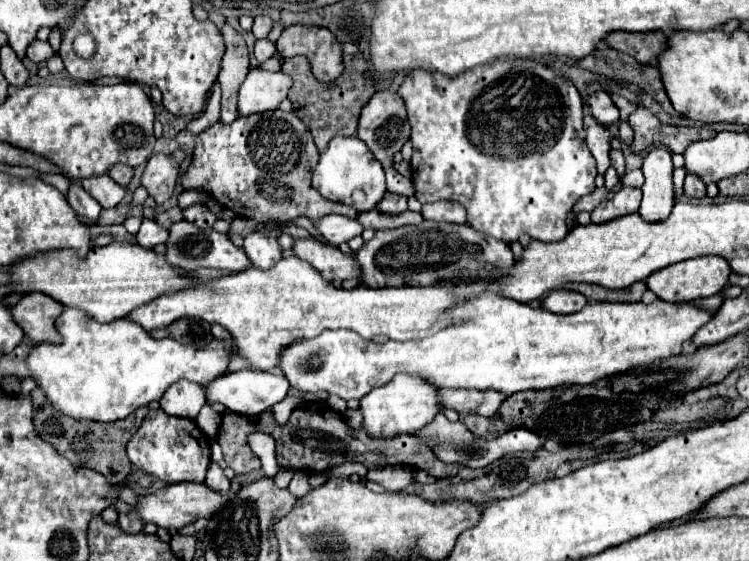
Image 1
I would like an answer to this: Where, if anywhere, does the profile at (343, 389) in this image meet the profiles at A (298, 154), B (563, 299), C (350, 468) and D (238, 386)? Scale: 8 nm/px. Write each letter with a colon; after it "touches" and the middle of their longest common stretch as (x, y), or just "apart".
A: apart
B: touches (563, 314)
C: apart
D: touches (285, 377)

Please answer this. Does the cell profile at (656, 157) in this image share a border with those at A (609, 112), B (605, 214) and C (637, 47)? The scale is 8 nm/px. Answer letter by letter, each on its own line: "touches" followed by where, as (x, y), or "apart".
A: apart
B: touches (641, 199)
C: apart

